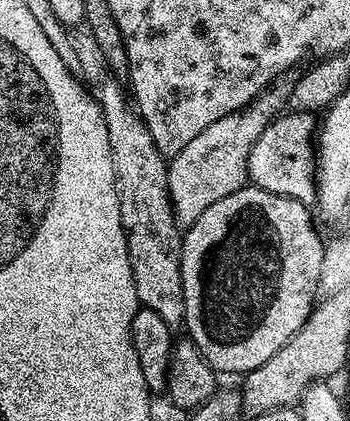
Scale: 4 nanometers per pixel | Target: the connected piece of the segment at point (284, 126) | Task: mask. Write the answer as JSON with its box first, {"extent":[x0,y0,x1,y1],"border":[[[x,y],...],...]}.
{"extent":[248,111,318,207],"border":[[[288,111],[274,118],[266,127],[266,131],[262,131],[262,135],[258,135],[258,143],[254,143],[248,160],[248,179],[255,188],[265,189],[274,195],[298,199],[309,207],[315,206],[316,155],[318,149],[314,144],[314,138],[318,133],[318,125],[315,120],[312,122],[312,117],[313,114],[308,111]]]}

